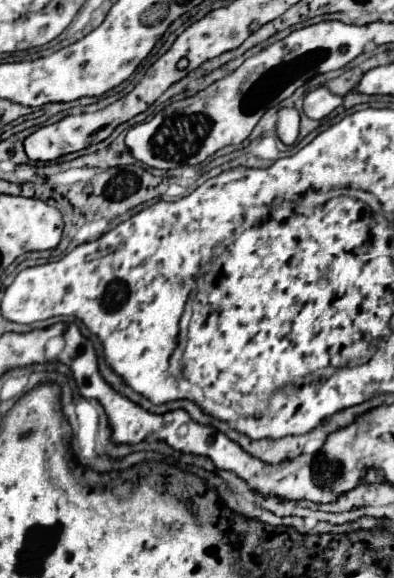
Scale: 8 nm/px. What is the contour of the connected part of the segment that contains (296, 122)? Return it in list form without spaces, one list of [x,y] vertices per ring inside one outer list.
[[[282,107],[278,109],[278,121],[276,121],[276,135],[284,145],[294,145],[298,139],[300,129],[300,115],[294,107]]]

